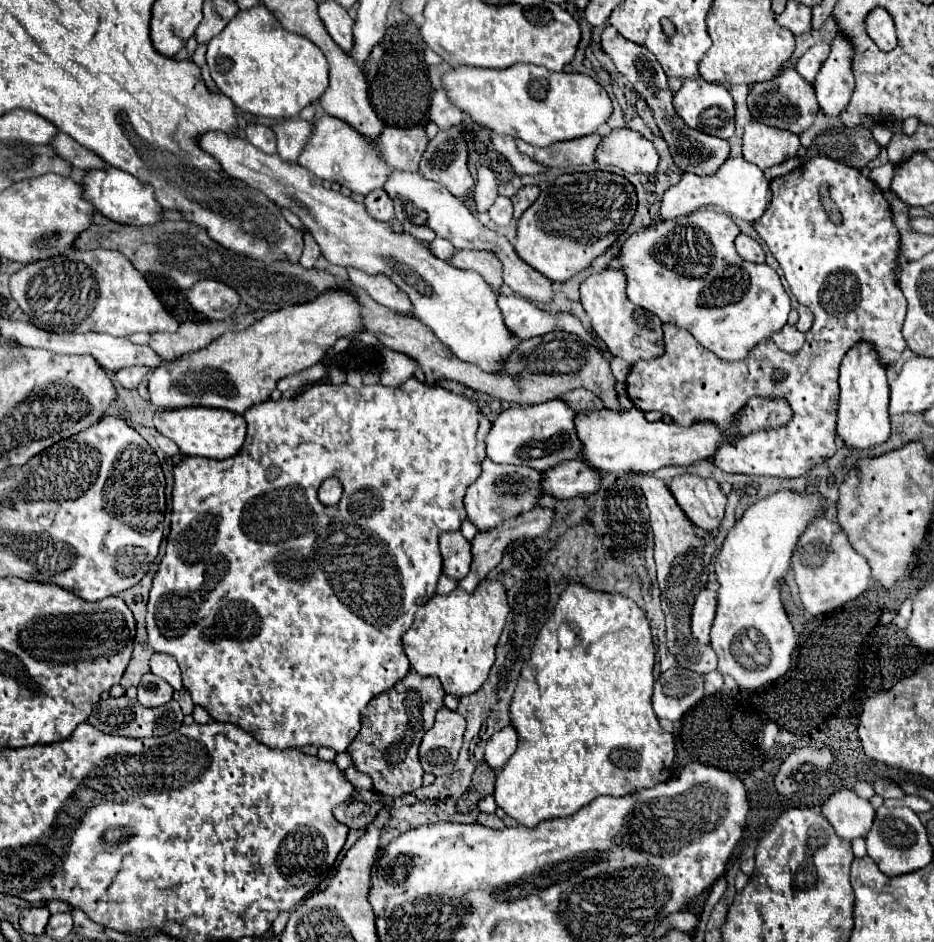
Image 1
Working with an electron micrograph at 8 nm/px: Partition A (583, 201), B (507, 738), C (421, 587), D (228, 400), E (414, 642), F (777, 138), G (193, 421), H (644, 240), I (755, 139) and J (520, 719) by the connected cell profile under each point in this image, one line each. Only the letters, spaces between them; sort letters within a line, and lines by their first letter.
A
B
C
D
E
F I
G
H
J

